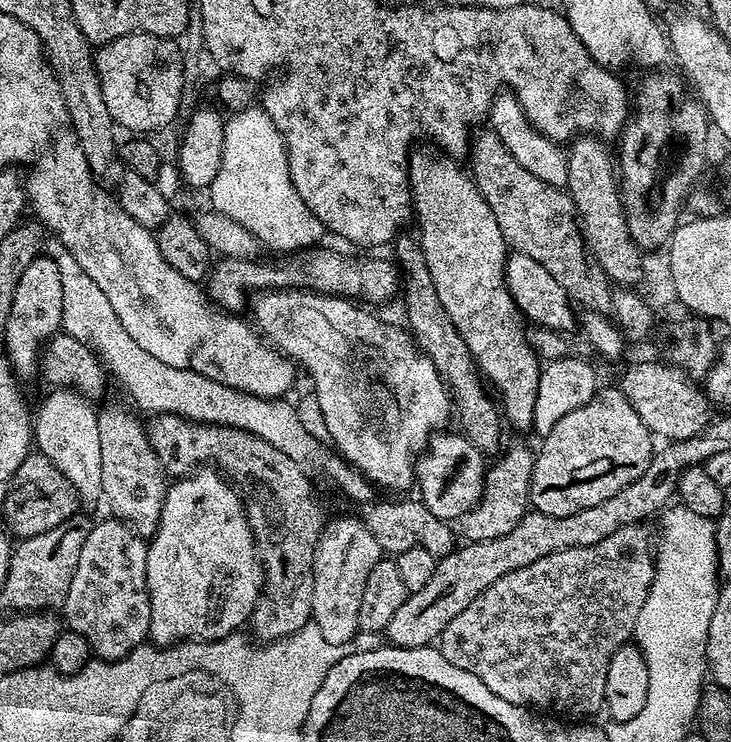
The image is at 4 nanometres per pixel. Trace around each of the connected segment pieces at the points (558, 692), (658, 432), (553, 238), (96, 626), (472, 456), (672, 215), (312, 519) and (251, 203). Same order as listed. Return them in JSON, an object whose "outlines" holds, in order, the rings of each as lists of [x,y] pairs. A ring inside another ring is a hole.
{"outlines":[[[[635,524],[617,530],[610,534],[610,538],[602,538],[594,546],[582,546],[570,550],[558,550],[558,554],[546,554],[546,558],[538,558],[538,562],[530,562],[530,566],[522,566],[522,570],[514,570],[494,582],[494,586],[488,586],[446,626],[446,630],[438,637],[438,647],[447,660],[454,662],[458,670],[466,670],[486,686],[486,690],[494,690],[498,698],[506,698],[506,702],[517,706],[527,706],[529,709],[549,708],[552,712],[561,712],[564,716],[576,716],[572,718],[588,718],[596,711],[604,708],[604,695],[606,694],[606,674],[610,670],[610,662],[621,646],[633,639],[638,614],[642,611],[642,602],[650,594],[650,586],[654,582],[656,573],[656,558],[654,555],[654,540],[648,537],[647,527]]],[[[648,360],[645,364],[632,364],[620,376],[618,387],[622,394],[626,394],[626,398],[630,402],[630,406],[634,406],[634,410],[638,414],[638,418],[642,418],[642,422],[652,433],[653,437],[659,438],[661,441],[671,442],[673,440],[686,440],[694,438],[699,432],[703,431],[708,424],[714,420],[714,405],[708,399],[707,391],[691,376],[686,375],[682,369],[673,368],[667,362],[659,362]]],[[[491,130],[485,132],[477,131],[474,139],[470,144],[470,161],[472,160],[472,168],[470,167],[470,175],[476,181],[476,189],[482,194],[482,198],[486,198],[486,202],[490,206],[490,210],[494,210],[494,218],[498,221],[498,230],[502,230],[502,238],[512,252],[524,252],[530,258],[534,258],[534,262],[539,262],[551,276],[558,281],[558,286],[562,286],[562,290],[566,290],[569,300],[575,302],[581,309],[589,312],[611,313],[612,310],[612,289],[613,281],[602,270],[602,266],[598,266],[595,256],[588,251],[588,244],[584,240],[584,234],[581,228],[580,215],[574,206],[572,197],[568,195],[563,188],[555,188],[550,186],[550,182],[542,182],[542,178],[537,178],[534,174],[530,174],[530,170],[526,170],[526,166],[521,166],[515,159],[514,154],[510,154],[510,150],[506,150],[506,146],[500,139],[496,137],[496,133]]],[[[107,519],[101,524],[93,523],[86,543],[82,545],[78,570],[74,570],[70,594],[66,594],[62,620],[71,631],[86,638],[93,657],[112,661],[126,658],[149,639],[150,598],[146,578],[148,544],[145,537],[139,536],[121,520]]],[[[447,432],[435,433],[429,441],[427,448],[423,454],[417,459],[416,463],[416,488],[420,490],[418,493],[421,503],[427,506],[435,517],[442,518],[449,522],[459,521],[464,513],[468,513],[470,509],[477,504],[484,492],[486,483],[486,460],[483,453],[472,443],[469,442],[461,433],[446,434]]],[[[664,70],[653,71],[653,76],[646,77],[641,82],[640,89],[634,92],[636,113],[633,116],[631,113],[618,137],[618,183],[624,201],[624,217],[632,241],[642,250],[660,247],[663,249],[671,241],[682,220],[680,211],[685,211],[686,201],[697,187],[696,179],[699,178],[700,171],[704,168],[704,159],[708,156],[710,121],[704,105],[695,95],[690,94],[685,81],[679,75],[671,76],[670,73],[662,71]]],[[[157,416],[149,419],[146,424],[148,433],[148,441],[154,450],[154,454],[158,458],[158,462],[164,468],[165,473],[169,477],[179,478],[187,476],[193,471],[194,465],[192,460],[213,460],[215,467],[234,485],[240,494],[240,499],[244,501],[244,511],[248,513],[248,524],[252,528],[252,537],[256,539],[257,549],[262,557],[264,566],[264,582],[260,593],[260,600],[256,603],[256,609],[252,612],[250,628],[256,631],[255,639],[260,642],[271,642],[280,640],[284,636],[294,634],[298,630],[302,630],[312,619],[312,599],[314,598],[314,554],[316,547],[320,541],[320,535],[324,533],[324,525],[326,523],[326,515],[324,516],[324,508],[320,505],[320,500],[316,497],[313,481],[306,478],[306,474],[302,474],[302,470],[294,462],[290,462],[290,458],[286,458],[286,454],[282,454],[282,450],[274,450],[274,446],[270,446],[270,442],[266,442],[262,438],[258,438],[249,432],[243,432],[237,428],[227,428],[226,426],[218,426],[217,424],[193,424],[190,420],[184,420],[181,416]]],[[[249,106],[233,111],[227,117],[222,170],[218,170],[218,178],[214,178],[210,195],[215,211],[250,230],[265,249],[273,248],[273,253],[295,254],[314,248],[326,236],[322,222],[314,218],[306,202],[302,202],[294,190],[284,139],[263,107]]]]}

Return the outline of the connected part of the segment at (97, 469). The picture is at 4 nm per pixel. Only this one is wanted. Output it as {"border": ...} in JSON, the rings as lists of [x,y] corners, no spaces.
{"border":[[[56,388],[34,412],[34,444],[42,455],[50,458],[74,486],[77,497],[88,504],[103,497],[102,449],[98,442],[97,409],[79,392],[70,388]]]}

